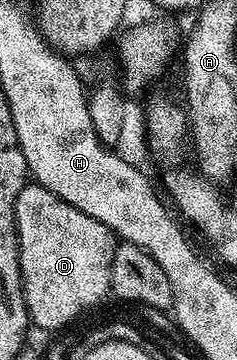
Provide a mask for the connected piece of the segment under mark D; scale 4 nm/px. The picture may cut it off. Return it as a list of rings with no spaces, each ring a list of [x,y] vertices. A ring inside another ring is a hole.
[[[28,183],[16,197],[16,236],[19,240],[20,275],[23,285],[25,307],[35,328],[65,328],[67,321],[72,321],[83,309],[96,305],[110,293],[110,269],[114,251],[118,244],[115,233],[90,219],[78,207],[70,207],[58,195],[46,187]]]

